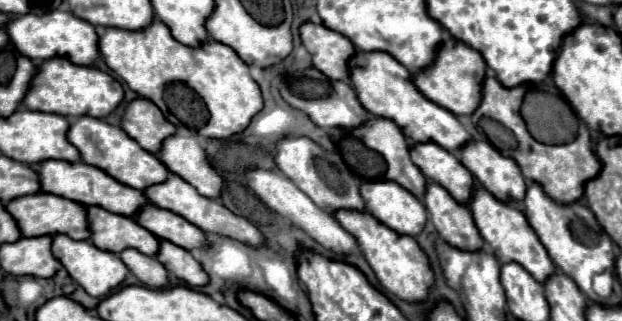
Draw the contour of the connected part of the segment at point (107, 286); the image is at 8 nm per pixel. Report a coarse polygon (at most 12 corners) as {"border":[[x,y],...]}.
{"border":[[64,234],[54,258],[96,298],[116,288],[128,268],[118,254]]}

